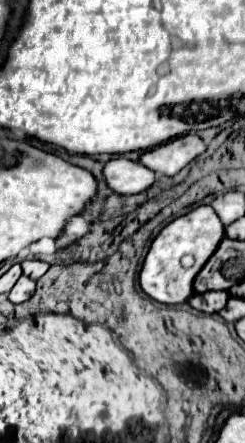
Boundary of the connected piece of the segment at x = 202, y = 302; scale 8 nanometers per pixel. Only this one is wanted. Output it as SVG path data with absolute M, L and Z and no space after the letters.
M207 291L207 293L195 293L195 297L191 297L187 303L201 311L201 313L217 313L219 309L225 307L229 299L229 293L227 291Z

